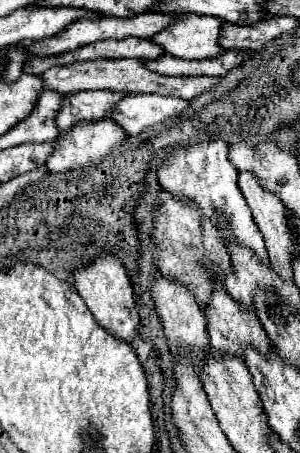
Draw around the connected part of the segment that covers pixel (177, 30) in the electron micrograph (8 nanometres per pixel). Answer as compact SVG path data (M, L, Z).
M176 16L176 20L162 32L150 36L166 54L184 60L202 60L224 52L218 46L222 20L212 16Z

